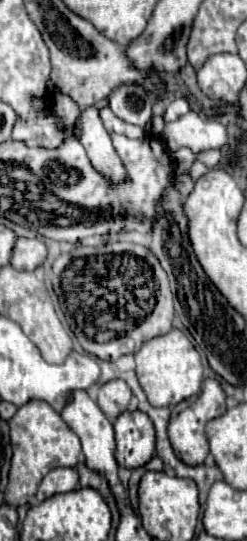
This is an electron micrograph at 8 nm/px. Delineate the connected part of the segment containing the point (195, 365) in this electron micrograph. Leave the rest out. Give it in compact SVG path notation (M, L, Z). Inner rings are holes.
M172 329L166 335L146 341L136 353L136 375L138 381L154 407L170 407L196 395L204 381L202 370L210 369L208 363L202 364L194 341L186 330Z

